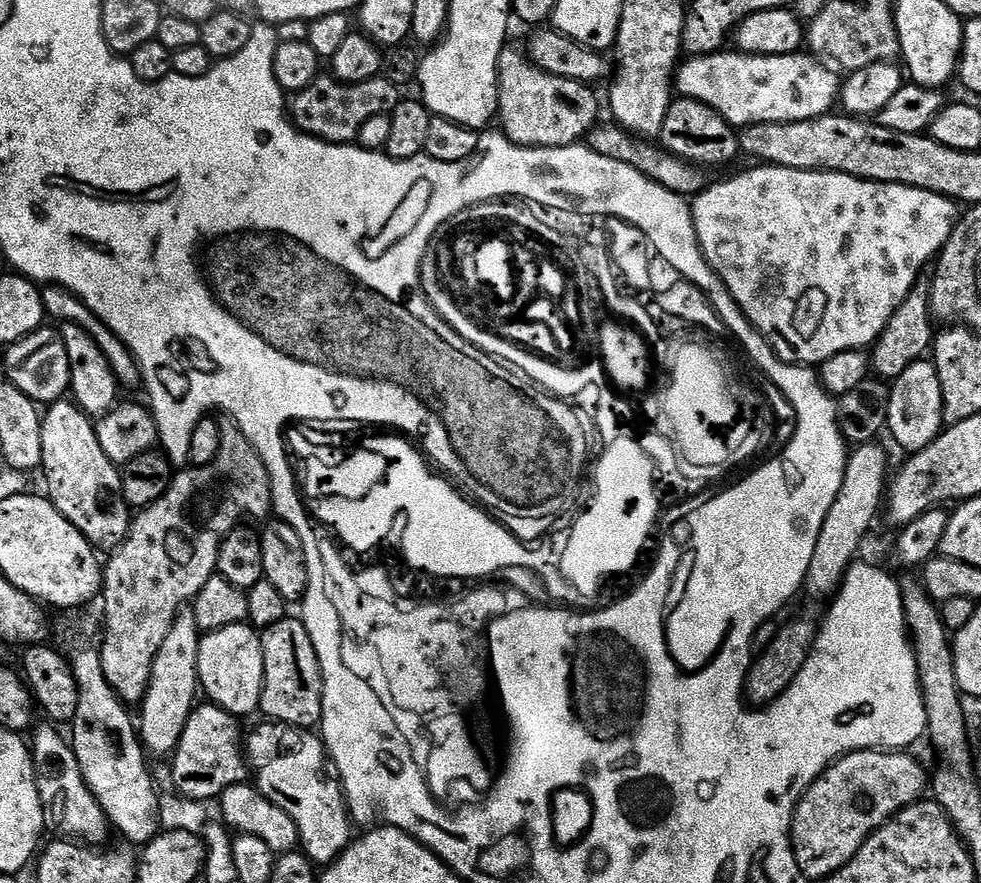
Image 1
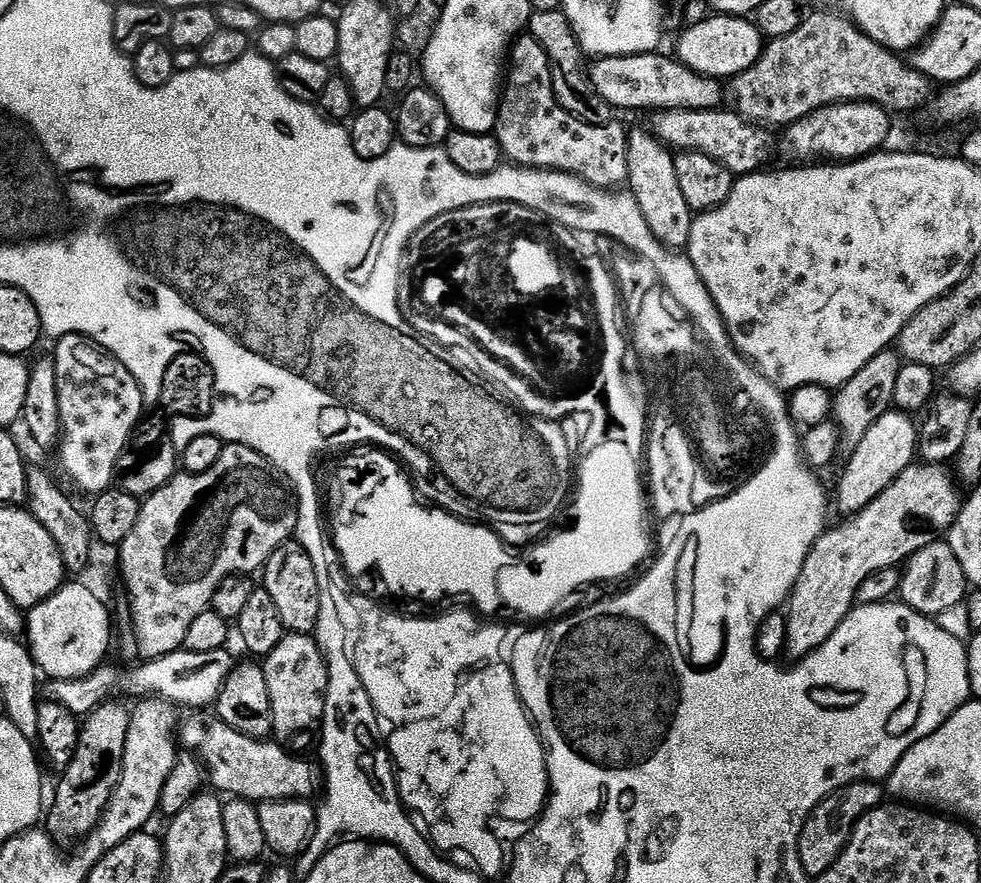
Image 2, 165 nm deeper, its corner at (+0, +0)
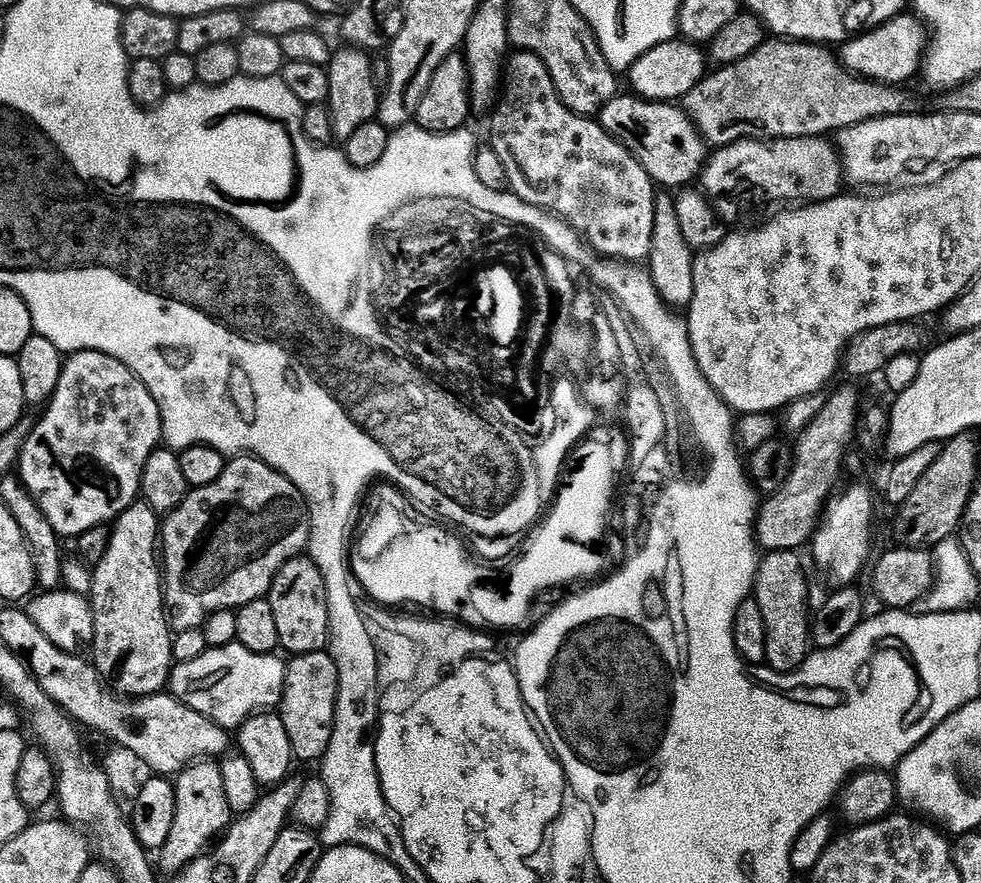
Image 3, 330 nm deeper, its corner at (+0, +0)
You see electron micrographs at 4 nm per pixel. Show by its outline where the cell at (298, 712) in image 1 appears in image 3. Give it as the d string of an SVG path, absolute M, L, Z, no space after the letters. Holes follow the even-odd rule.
M331 651L292 656L284 669L284 693L278 705L282 726L290 738L292 755L297 761L323 761L332 737L332 723L338 698L338 666Z

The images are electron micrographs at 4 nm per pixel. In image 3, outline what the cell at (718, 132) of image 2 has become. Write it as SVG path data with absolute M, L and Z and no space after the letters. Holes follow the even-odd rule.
M618 94L598 117L598 123L626 146L629 154L646 170L653 184L664 190L680 190L691 185L701 175L710 156L710 148L696 123L683 107L672 102L643 100L635 94ZM664 187L664 188L663 188ZM672 188L672 189L668 189Z

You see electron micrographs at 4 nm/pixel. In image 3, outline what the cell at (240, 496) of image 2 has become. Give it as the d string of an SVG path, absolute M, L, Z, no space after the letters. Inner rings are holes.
M240 454L229 459L222 470L222 478L210 486L202 486L189 491L181 504L172 512L167 513L162 520L162 579L164 581L164 603L166 611L170 617L170 627L173 633L185 632L191 628L200 628L209 616L215 612L225 610L235 610L244 604L249 604L255 600L263 600L272 589L274 578L286 562L290 562L296 556L305 555L308 539L312 533L312 514L308 510L308 503L303 494L294 486L294 482L287 480L278 470L274 470L264 460L257 460L251 454Z

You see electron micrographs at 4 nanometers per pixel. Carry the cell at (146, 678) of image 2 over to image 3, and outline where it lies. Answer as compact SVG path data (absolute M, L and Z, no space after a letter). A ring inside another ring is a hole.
M238 643L211 648L193 662L176 664L169 677L169 693L226 730L236 730L257 712L272 710L284 693L285 661L276 654L254 654Z

